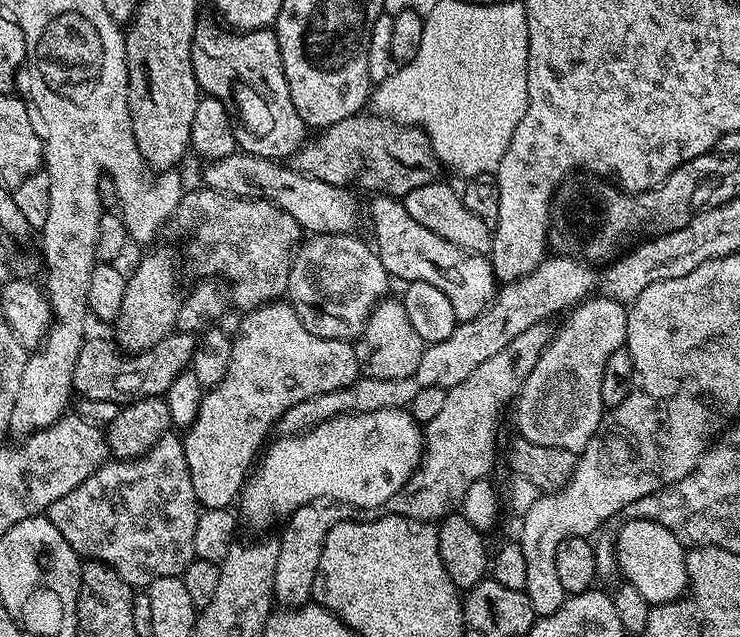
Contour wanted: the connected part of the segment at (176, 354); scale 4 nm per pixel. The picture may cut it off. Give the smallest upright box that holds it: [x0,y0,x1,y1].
[73,331,197,406]

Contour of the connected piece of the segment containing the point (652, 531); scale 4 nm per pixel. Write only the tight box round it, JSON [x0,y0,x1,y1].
[614,518,688,606]

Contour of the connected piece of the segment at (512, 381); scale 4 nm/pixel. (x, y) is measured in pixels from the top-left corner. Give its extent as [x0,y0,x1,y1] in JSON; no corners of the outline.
[386,323,554,522]

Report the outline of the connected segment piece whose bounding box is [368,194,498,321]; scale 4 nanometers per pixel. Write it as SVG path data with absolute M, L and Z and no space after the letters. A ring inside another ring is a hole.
M383 194L373 195L371 199L372 205L368 208L368 216L372 219L371 239L389 277L396 279L397 276L403 282L421 280L430 282L430 286L438 286L438 290L450 298L457 321L478 318L478 314L492 305L498 281L487 255L467 252L465 248L454 246L454 242L446 242L446 238L434 234L434 230L426 230L426 226L414 222L403 199Z

